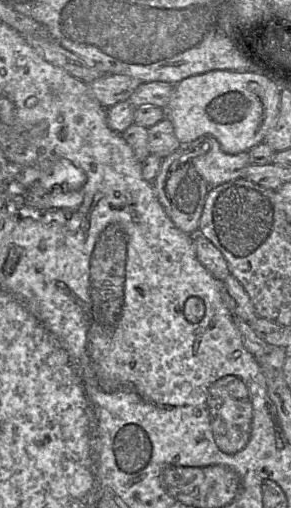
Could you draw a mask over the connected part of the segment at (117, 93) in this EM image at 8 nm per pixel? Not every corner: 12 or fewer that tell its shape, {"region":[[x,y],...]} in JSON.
{"region":[[103,74],[88,86],[107,110],[129,100],[139,81]]}

